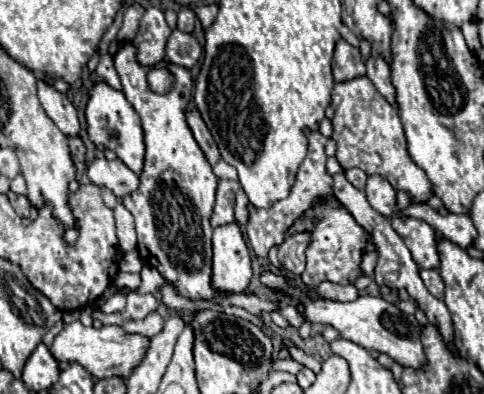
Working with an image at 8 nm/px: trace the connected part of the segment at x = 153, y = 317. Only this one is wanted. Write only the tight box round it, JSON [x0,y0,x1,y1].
[122,312,164,338]

